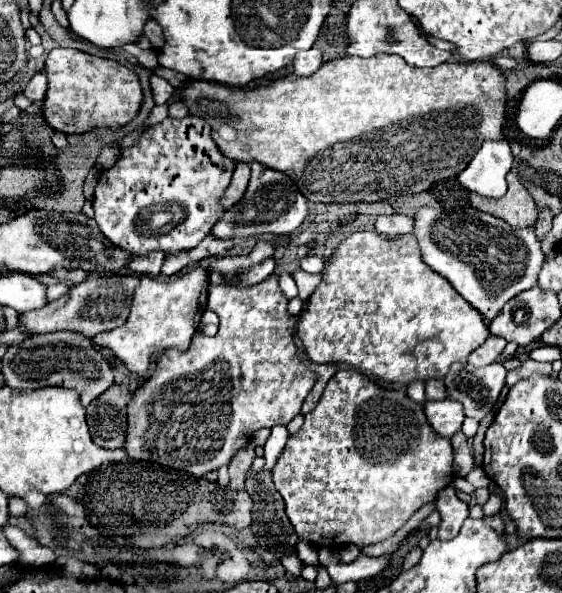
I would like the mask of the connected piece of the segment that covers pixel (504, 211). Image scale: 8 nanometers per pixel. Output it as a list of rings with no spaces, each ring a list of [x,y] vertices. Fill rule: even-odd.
[[[512,172],[508,174],[508,192],[500,200],[490,200],[480,194],[470,194],[470,204],[476,210],[488,212],[488,214],[508,222],[514,228],[534,226],[536,218],[540,214],[538,206],[534,204],[534,198],[522,186],[518,176]]]

